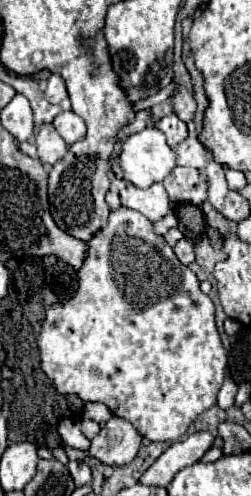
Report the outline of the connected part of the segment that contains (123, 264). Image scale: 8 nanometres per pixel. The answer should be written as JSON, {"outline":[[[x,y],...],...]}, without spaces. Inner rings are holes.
{"outline":[[[119,207],[117,211],[111,211],[107,229],[89,241],[91,251],[89,251],[89,259],[79,269],[77,297],[69,299],[65,305],[55,305],[55,307],[47,309],[37,345],[39,345],[39,353],[41,353],[41,367],[43,367],[45,375],[53,381],[53,385],[59,393],[79,395],[83,401],[105,403],[113,411],[113,415],[131,421],[133,427],[149,441],[177,441],[203,411],[207,411],[211,405],[217,403],[217,393],[219,393],[223,377],[225,377],[225,349],[221,345],[221,337],[215,327],[213,301],[199,289],[197,275],[175,257],[173,249],[165,243],[163,237],[155,235],[151,227],[153,225],[143,215],[139,215],[137,211],[131,211],[127,207]]]}

